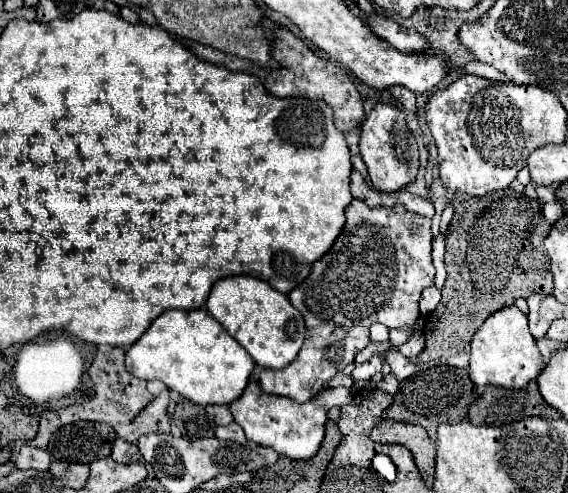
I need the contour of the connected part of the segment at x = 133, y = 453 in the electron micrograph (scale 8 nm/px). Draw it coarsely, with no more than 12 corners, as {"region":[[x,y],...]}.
{"region":[[121,438],[113,442],[111,458],[121,464],[141,462],[139,448]]}

